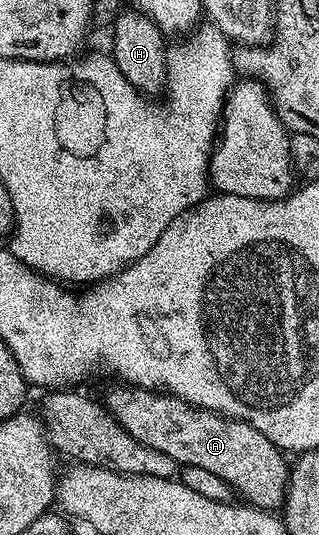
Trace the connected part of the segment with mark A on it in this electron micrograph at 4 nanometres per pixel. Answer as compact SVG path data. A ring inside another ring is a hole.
M119 386L108 394L105 407L145 446L169 454L176 465L201 466L225 478L232 493L239 492L248 505L264 510L279 510L287 499L289 460L281 449L269 442L261 430L253 430L244 420L232 420L204 408L193 406L166 390L152 390L138 386Z

